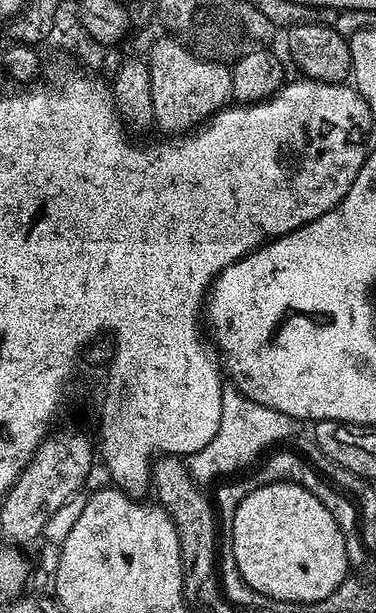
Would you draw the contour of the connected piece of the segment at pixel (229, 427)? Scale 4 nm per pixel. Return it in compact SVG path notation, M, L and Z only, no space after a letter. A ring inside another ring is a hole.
M234 385L224 386L221 393L221 425L217 425L217 437L213 437L213 441L209 441L205 449L190 452L186 464L191 470L191 477L200 485L208 485L207 483L211 482L214 484L220 477L242 472L276 445L286 444L283 442L293 438L298 433L299 427L301 427L300 420L285 413L277 413L277 409L269 409L245 397L245 393L241 393ZM230 471L235 472L230 473ZM218 475L223 476L218 477Z

